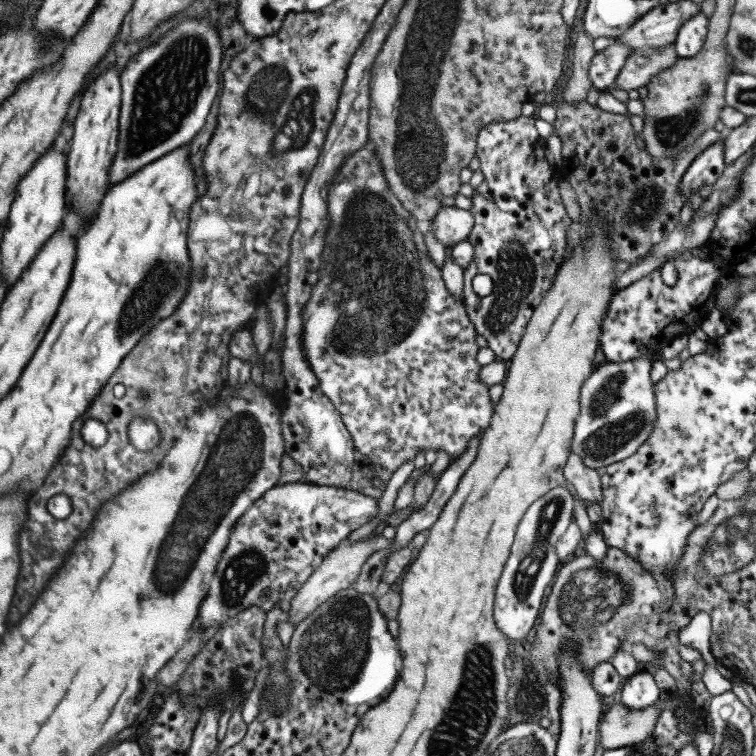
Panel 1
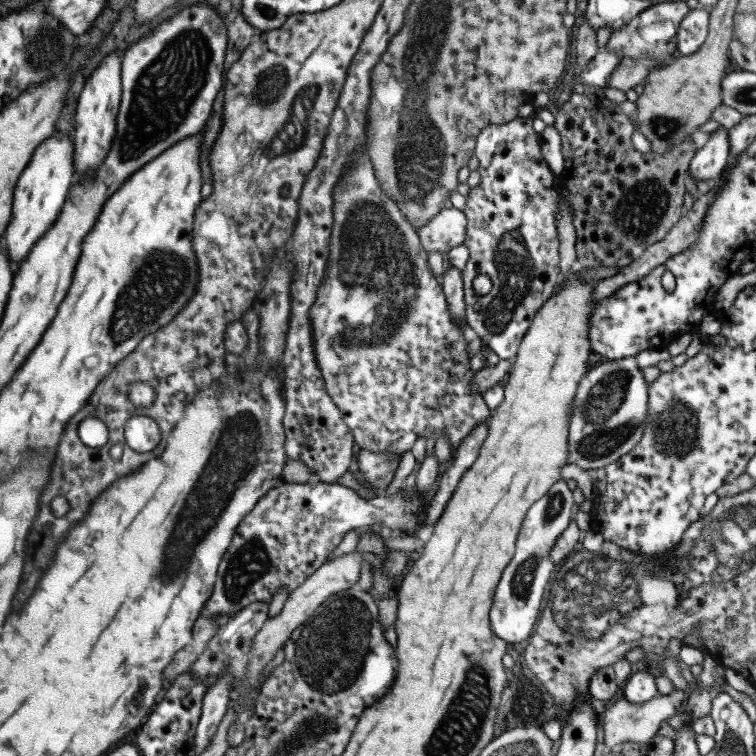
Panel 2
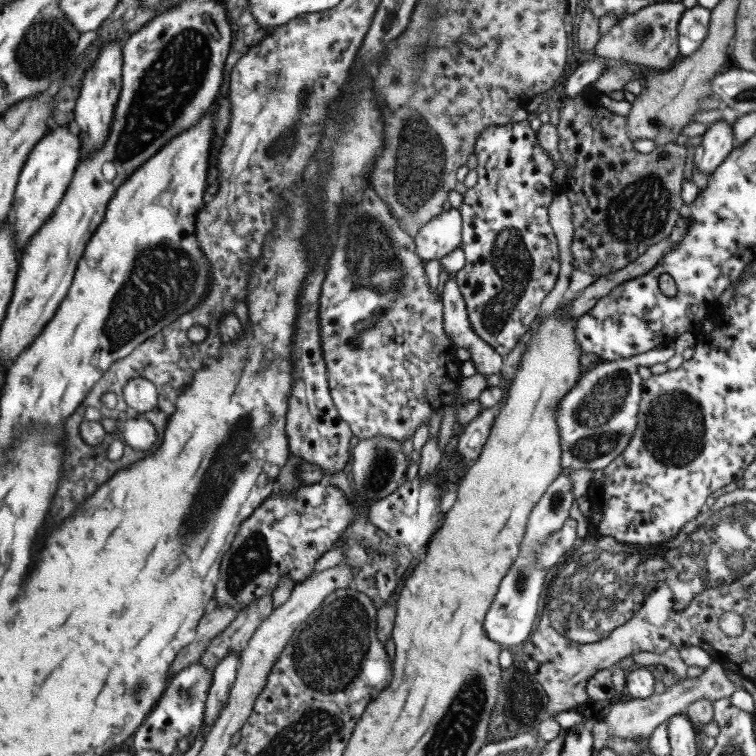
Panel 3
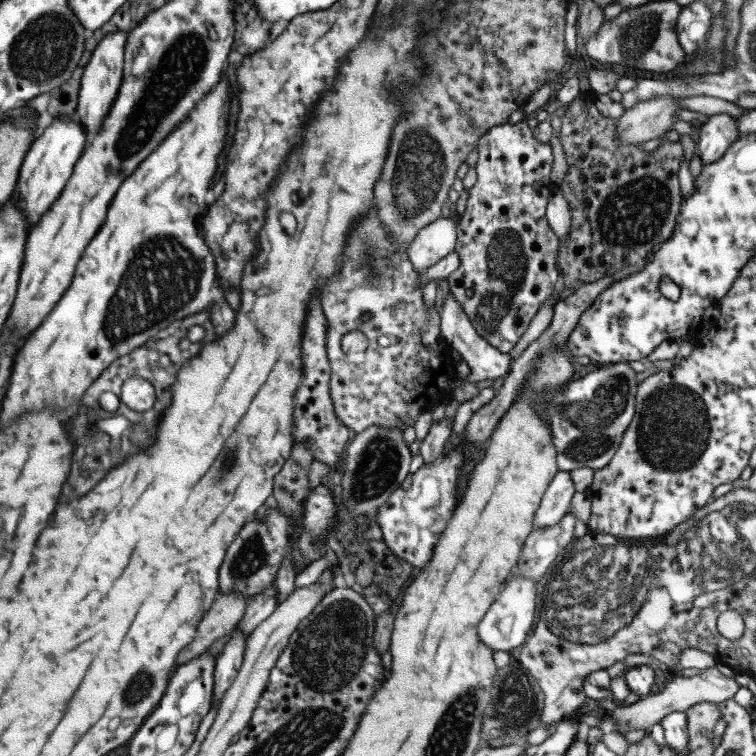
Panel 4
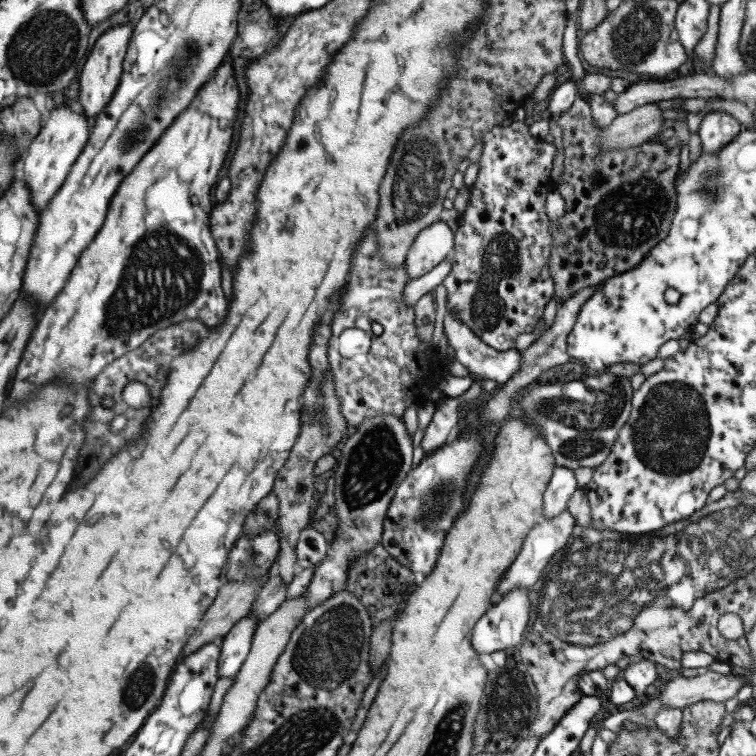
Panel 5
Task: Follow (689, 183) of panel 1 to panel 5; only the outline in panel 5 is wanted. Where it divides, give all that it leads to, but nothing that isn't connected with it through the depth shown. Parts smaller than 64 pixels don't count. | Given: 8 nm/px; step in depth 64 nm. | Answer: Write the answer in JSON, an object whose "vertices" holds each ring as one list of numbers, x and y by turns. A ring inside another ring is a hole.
{"vertices":[[712,110,703,115,696,133,703,153,714,153,722,149,741,129,739,122,730,114]]}

